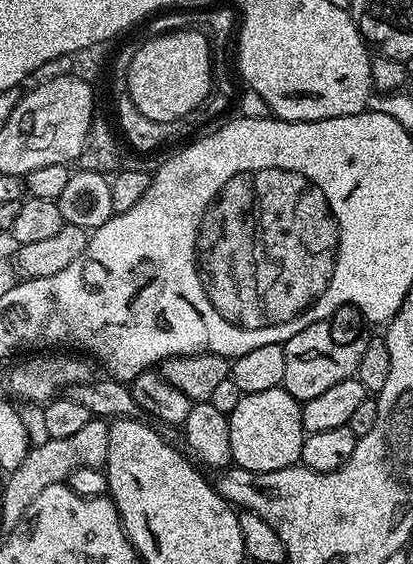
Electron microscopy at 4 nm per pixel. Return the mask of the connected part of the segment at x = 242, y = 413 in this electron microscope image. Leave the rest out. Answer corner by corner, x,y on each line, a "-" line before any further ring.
283,387
271,391
255,391
241,396
235,411
227,414
231,431
232,464
243,467
247,471
279,471
283,467
298,464
307,436
301,418
301,407
302,402
296,401

